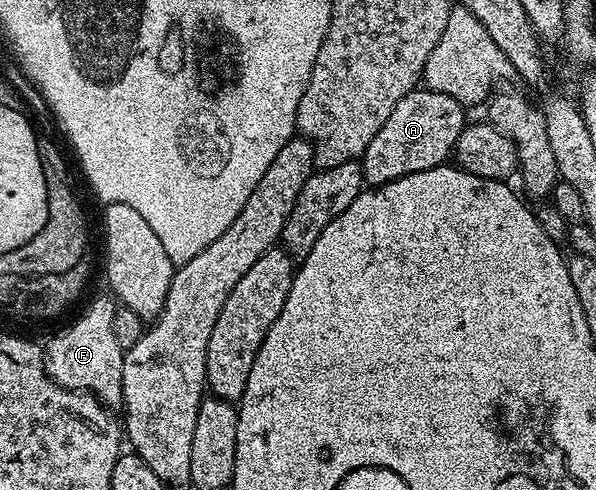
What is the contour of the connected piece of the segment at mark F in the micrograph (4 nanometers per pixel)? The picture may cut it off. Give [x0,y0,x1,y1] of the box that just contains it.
[44,295,124,407]

